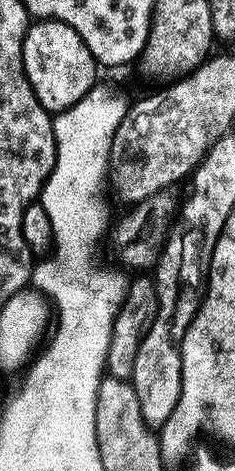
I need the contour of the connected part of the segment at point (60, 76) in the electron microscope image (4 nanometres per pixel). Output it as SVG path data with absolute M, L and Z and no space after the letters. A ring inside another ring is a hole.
M38 20L26 29L24 46L22 47L22 65L26 71L28 82L47 112L57 114L65 112L76 102L80 102L95 87L100 71L88 46L68 26L59 20Z

